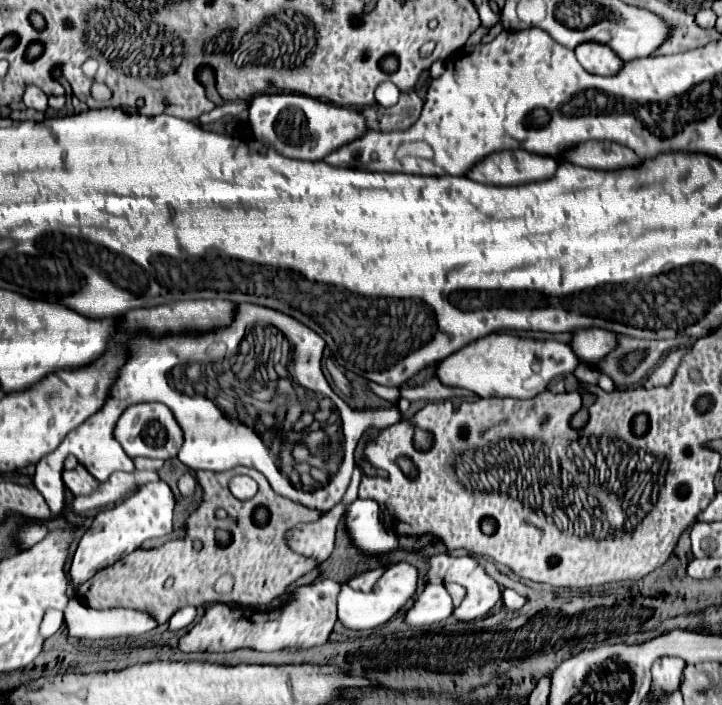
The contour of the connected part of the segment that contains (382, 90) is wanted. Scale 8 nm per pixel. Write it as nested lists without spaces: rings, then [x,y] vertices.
[[[382,83],[376,89],[376,103],[384,105],[384,107],[396,105],[398,97],[400,97],[400,89],[396,85],[392,85],[392,83]]]

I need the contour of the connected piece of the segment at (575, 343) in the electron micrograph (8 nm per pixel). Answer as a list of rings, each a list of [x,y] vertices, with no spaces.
[[[580,329],[574,331],[574,339],[570,345],[580,361],[596,365],[596,361],[600,361],[606,353],[612,351],[616,339],[614,333],[608,333],[604,329]]]

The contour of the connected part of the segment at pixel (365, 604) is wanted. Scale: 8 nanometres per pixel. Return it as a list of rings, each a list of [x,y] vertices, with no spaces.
[[[390,563],[384,571],[384,575],[376,581],[374,589],[370,593],[358,593],[354,591],[348,583],[342,583],[340,593],[338,593],[338,621],[348,627],[348,629],[374,629],[378,625],[384,625],[390,621],[406,603],[408,599],[416,593],[416,583],[418,583],[418,571],[410,563]]]

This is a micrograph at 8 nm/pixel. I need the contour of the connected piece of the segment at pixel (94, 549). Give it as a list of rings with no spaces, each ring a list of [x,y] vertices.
[[[156,481],[156,483],[142,485],[132,497],[128,497],[120,505],[100,511],[94,517],[90,529],[86,529],[84,535],[80,537],[78,549],[74,553],[74,565],[70,565],[72,589],[76,591],[84,581],[88,581],[100,569],[110,567],[120,557],[140,549],[140,545],[146,539],[172,535],[172,531],[174,531],[172,529],[174,505],[176,505],[176,499],[174,499],[170,487],[164,481]]]

